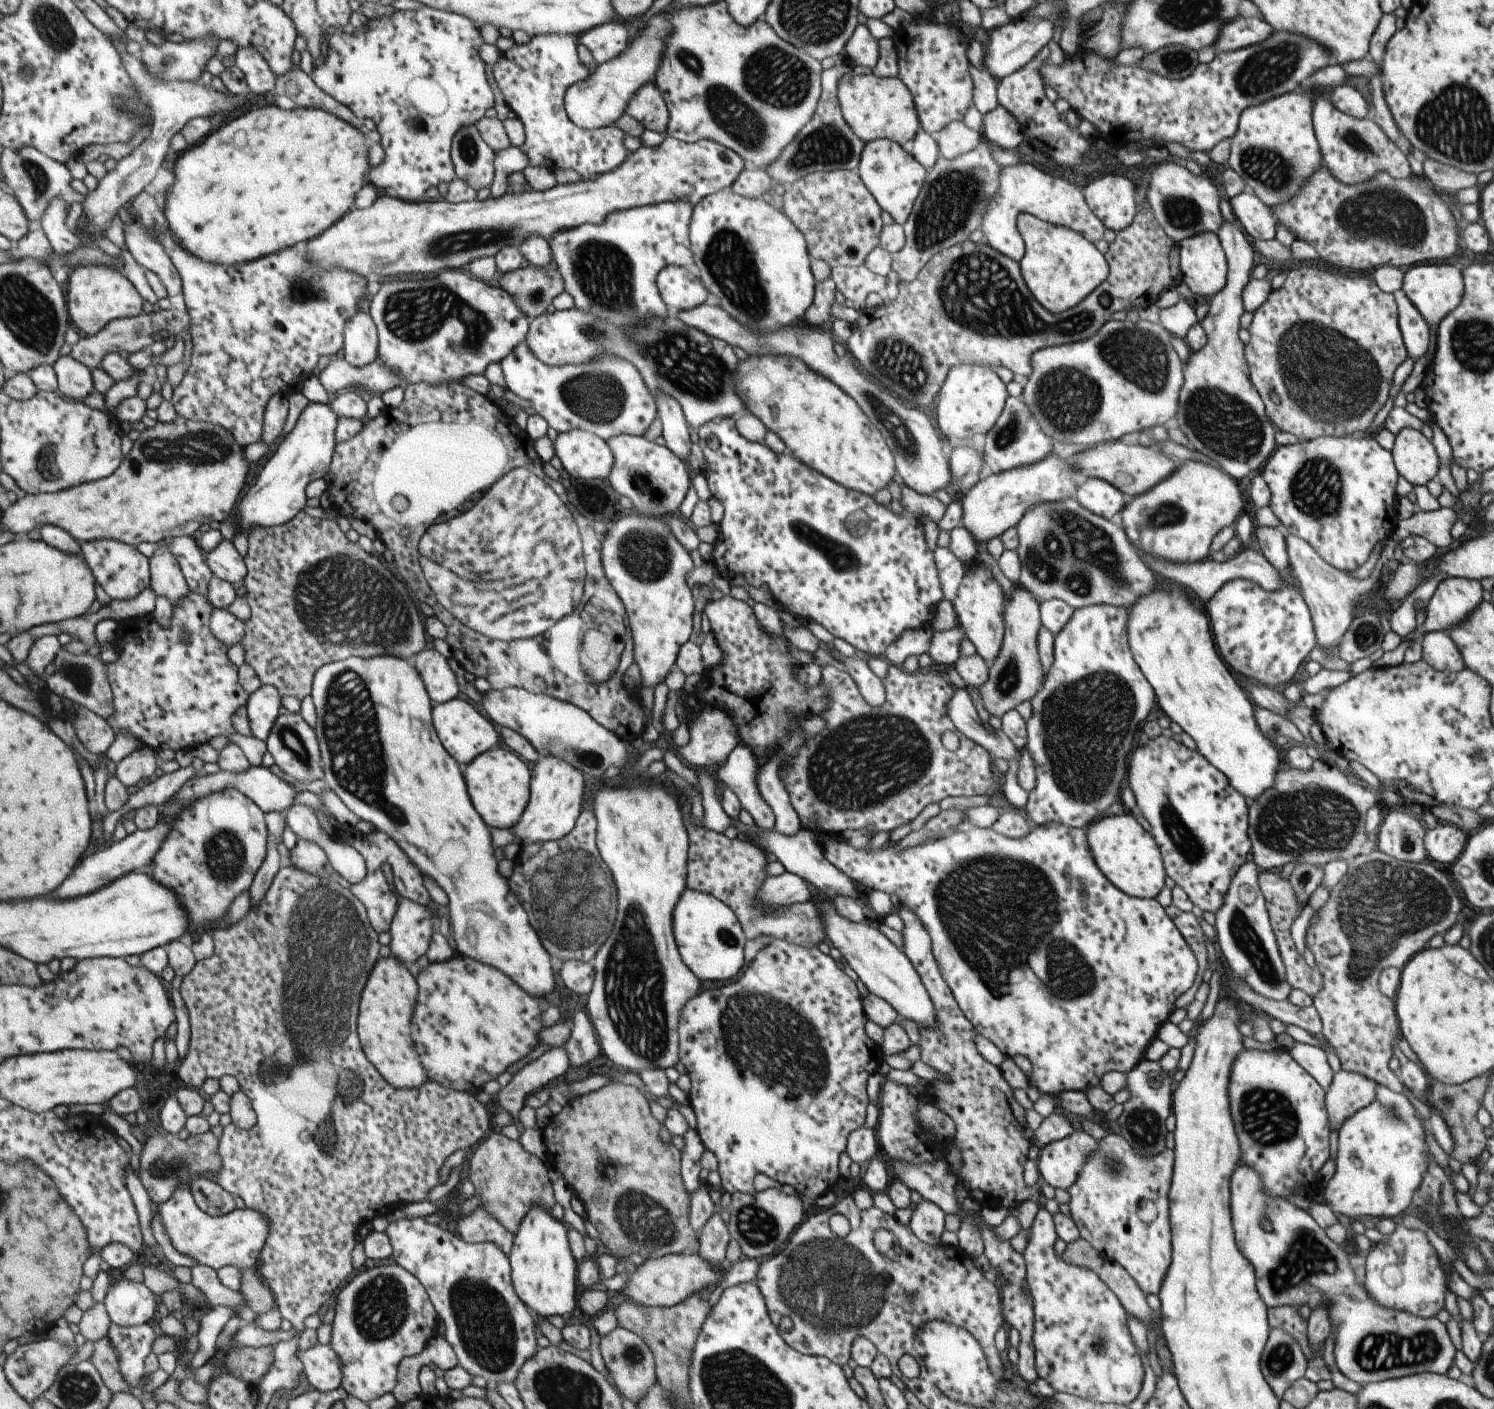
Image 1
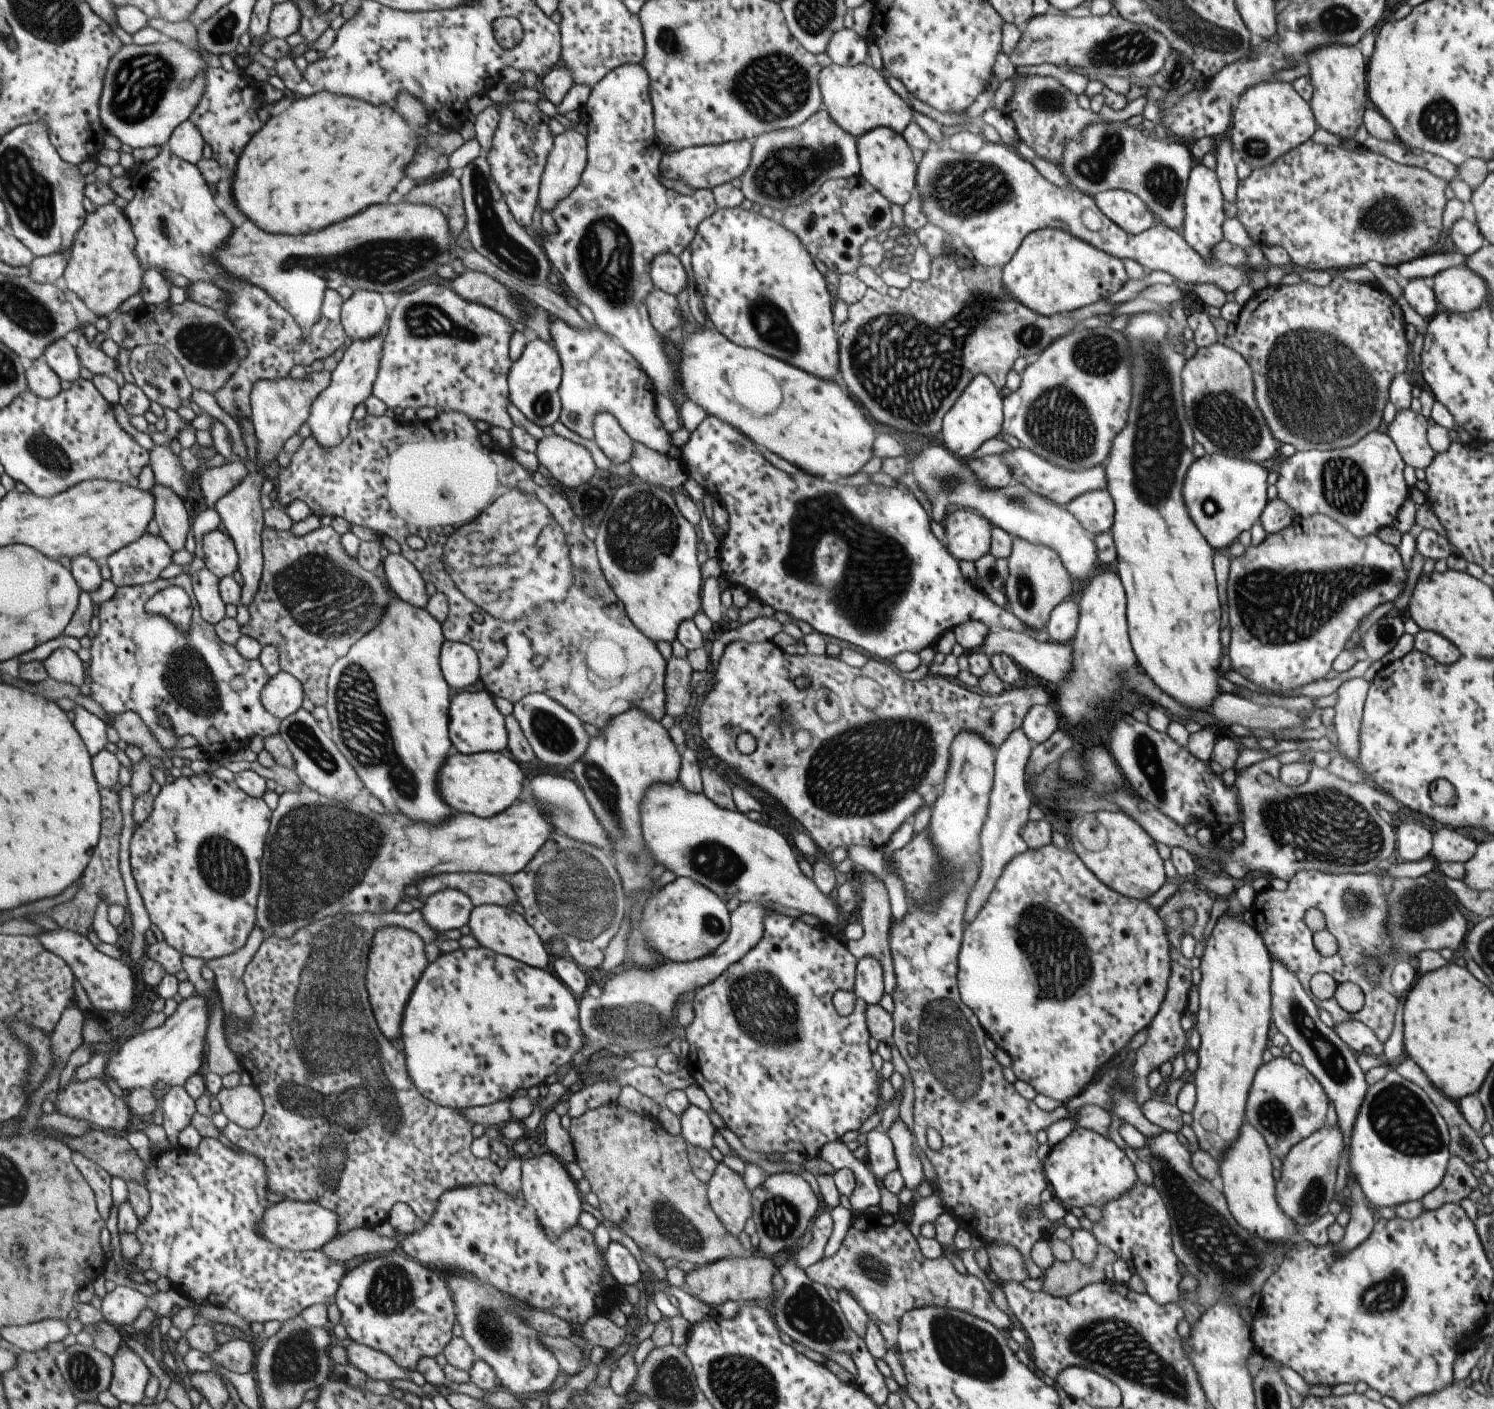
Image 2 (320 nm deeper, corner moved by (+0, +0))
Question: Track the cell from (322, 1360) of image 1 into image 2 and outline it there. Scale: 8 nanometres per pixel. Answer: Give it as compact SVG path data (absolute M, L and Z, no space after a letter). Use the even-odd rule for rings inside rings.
M357 1341L348 1344L345 1350L347 1350L349 1363L365 1371L375 1380L410 1380L418 1386L426 1382L426 1379L419 1371L400 1367L392 1359L392 1356L386 1352Z

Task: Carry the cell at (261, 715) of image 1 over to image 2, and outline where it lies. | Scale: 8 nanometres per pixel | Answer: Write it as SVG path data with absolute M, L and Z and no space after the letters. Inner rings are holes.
M282 670L272 677L263 689L262 701L269 712L284 719L295 714L303 706L305 695L301 680Z

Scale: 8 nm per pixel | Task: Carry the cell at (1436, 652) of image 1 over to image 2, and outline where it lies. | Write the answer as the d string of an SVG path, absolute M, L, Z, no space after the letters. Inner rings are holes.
M1419 629L1413 637L1413 649L1429 655L1432 660L1442 665L1454 663L1461 656L1459 649L1453 643L1436 632Z

